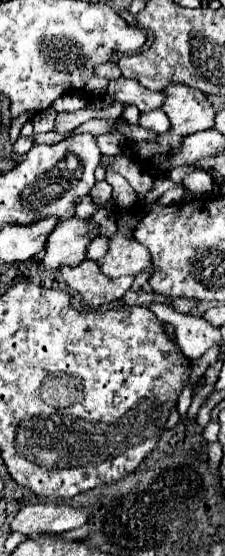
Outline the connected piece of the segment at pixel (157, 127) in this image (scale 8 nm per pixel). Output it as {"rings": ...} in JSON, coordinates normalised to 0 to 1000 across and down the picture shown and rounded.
{"rings":[[[689,194],[671,201],[627,201],[618,205],[618,227],[644,227],[671,237],[733,237],[751,234],[751,212],[716,194]]]}

